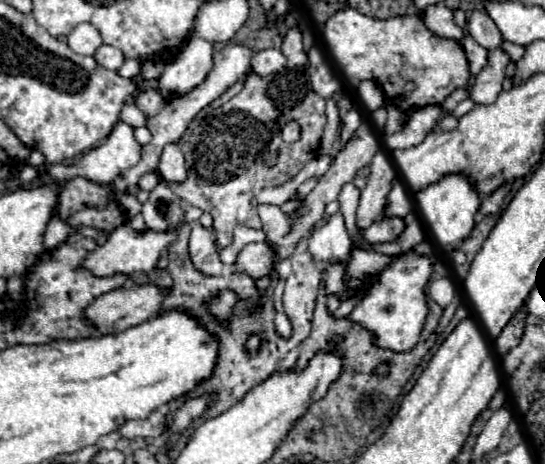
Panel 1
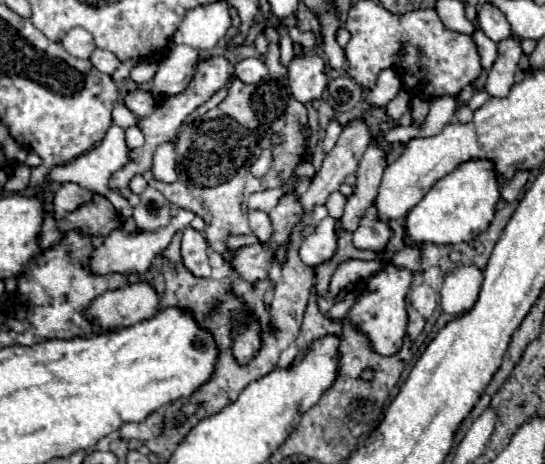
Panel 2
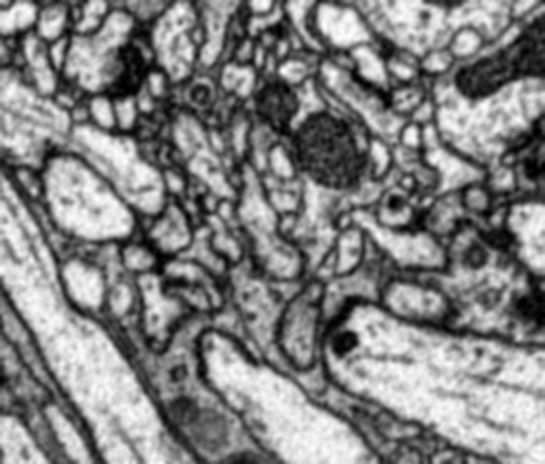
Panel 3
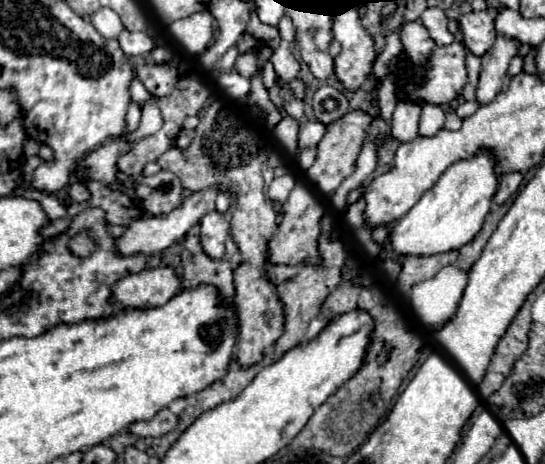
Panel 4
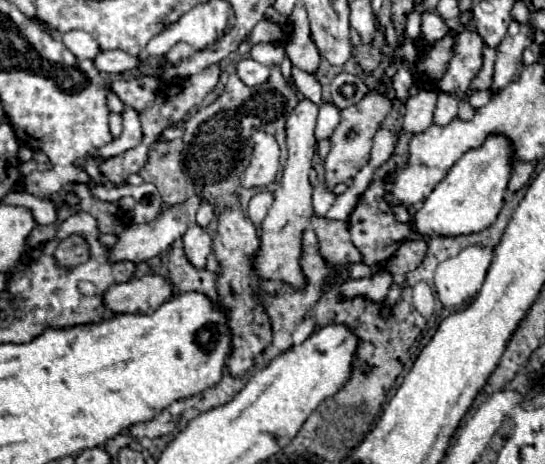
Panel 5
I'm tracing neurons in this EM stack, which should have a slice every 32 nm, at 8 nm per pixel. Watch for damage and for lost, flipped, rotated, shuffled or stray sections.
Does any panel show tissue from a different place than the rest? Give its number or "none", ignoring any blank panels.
none

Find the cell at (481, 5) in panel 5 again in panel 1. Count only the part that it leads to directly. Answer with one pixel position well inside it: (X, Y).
(483, 30)

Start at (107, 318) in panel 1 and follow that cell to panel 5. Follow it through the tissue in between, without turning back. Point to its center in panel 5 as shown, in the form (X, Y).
(140, 296)

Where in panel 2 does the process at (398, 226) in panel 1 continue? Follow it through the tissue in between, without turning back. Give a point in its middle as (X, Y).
(373, 235)

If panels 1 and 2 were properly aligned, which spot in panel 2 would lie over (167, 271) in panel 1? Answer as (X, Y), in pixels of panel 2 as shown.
(159, 275)

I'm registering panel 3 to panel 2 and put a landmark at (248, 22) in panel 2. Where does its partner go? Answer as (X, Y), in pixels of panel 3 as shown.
(296, 22)

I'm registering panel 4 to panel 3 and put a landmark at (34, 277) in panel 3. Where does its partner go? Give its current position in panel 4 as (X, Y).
(489, 293)

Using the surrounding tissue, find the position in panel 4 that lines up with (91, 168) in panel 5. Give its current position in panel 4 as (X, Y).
(102, 160)

